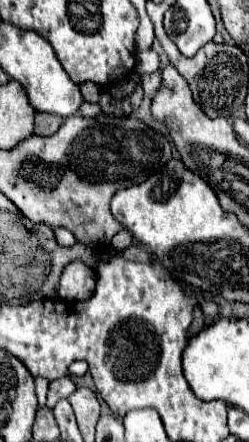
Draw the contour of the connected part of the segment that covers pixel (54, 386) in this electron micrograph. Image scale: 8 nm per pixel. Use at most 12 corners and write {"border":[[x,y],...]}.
{"border":[[61,377],[49,383],[47,407],[65,399],[75,391],[71,377]]}

